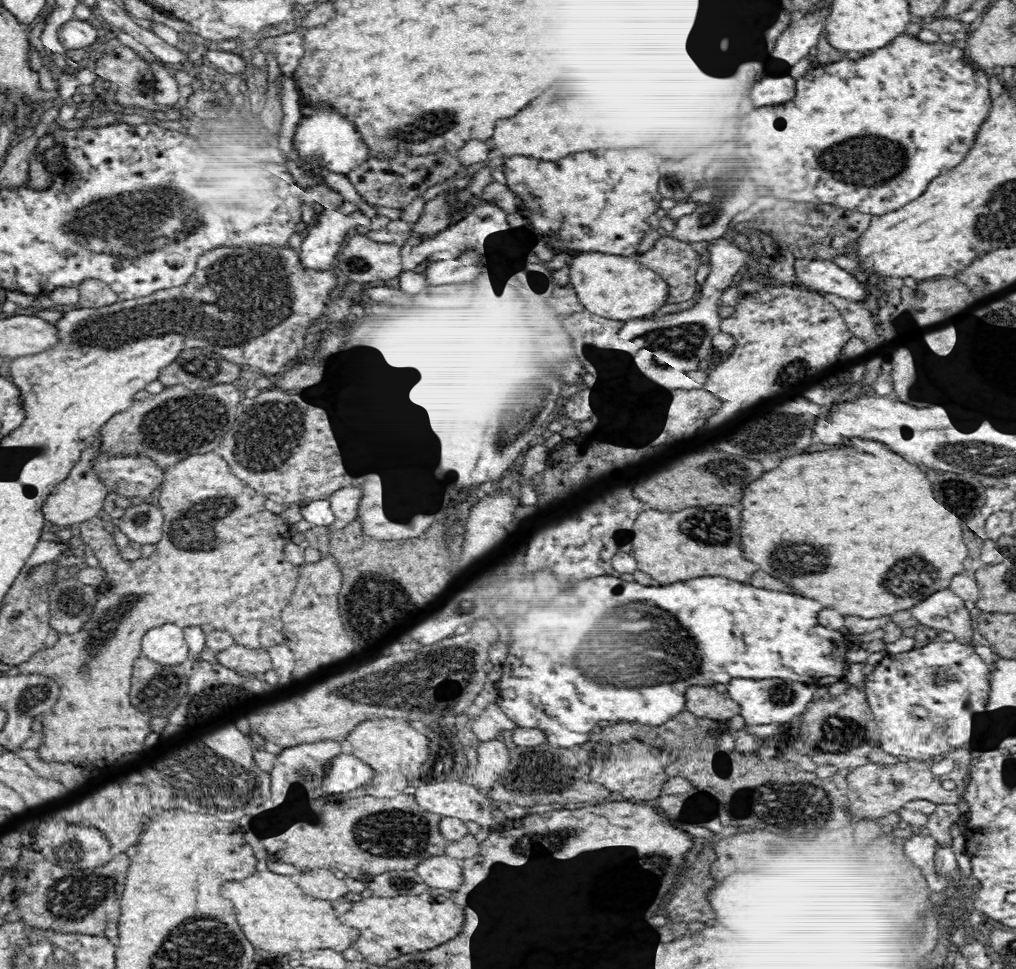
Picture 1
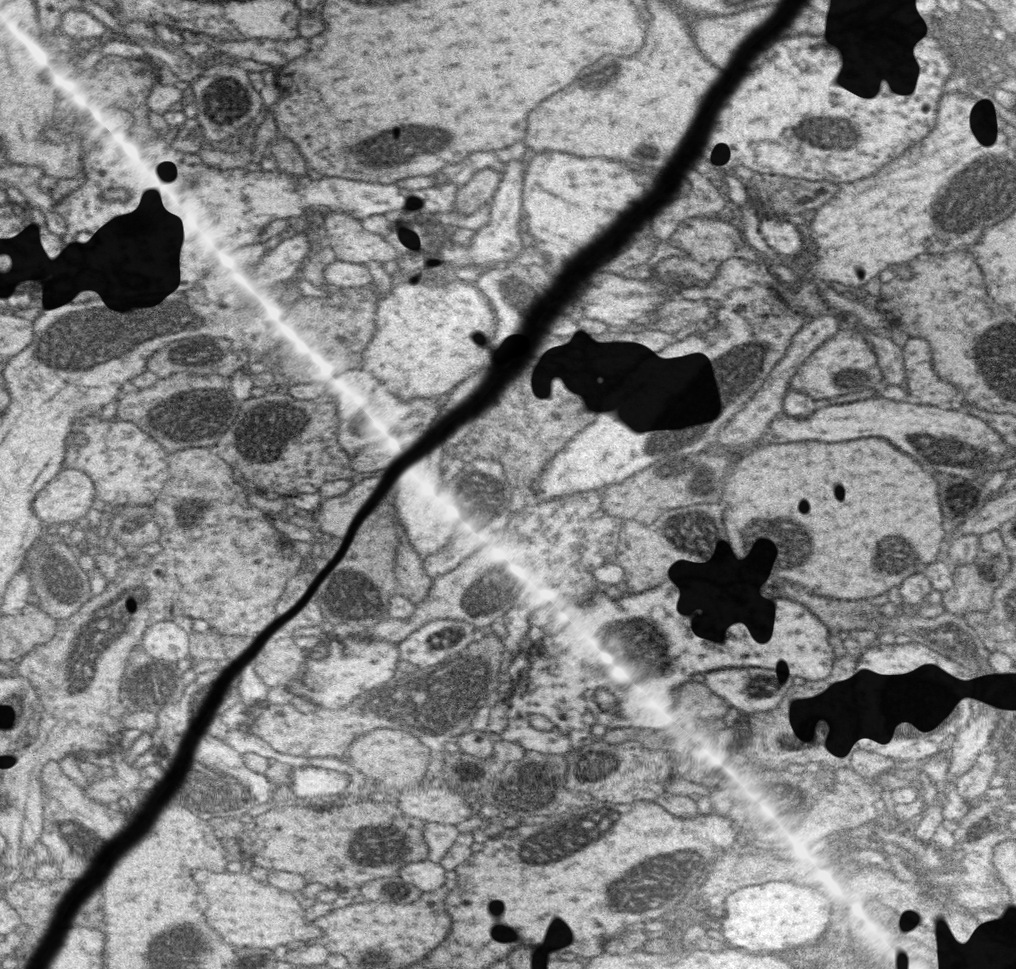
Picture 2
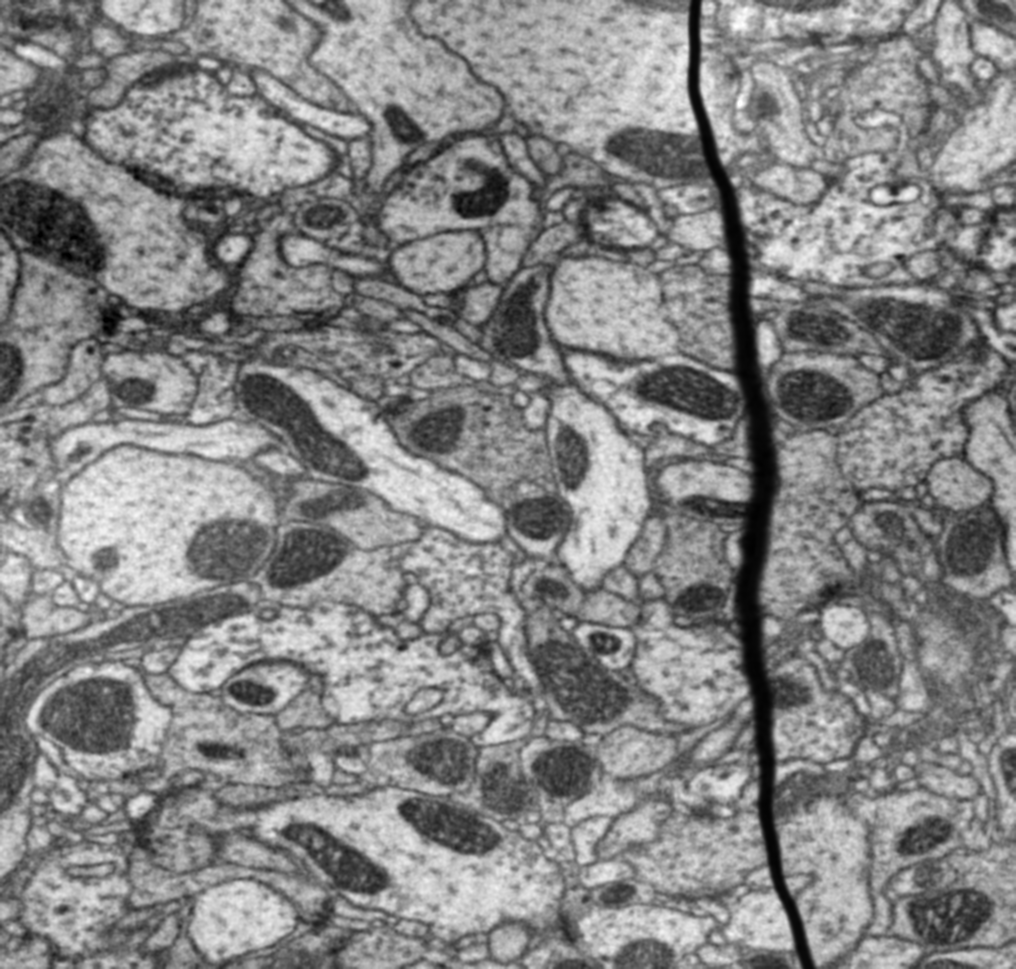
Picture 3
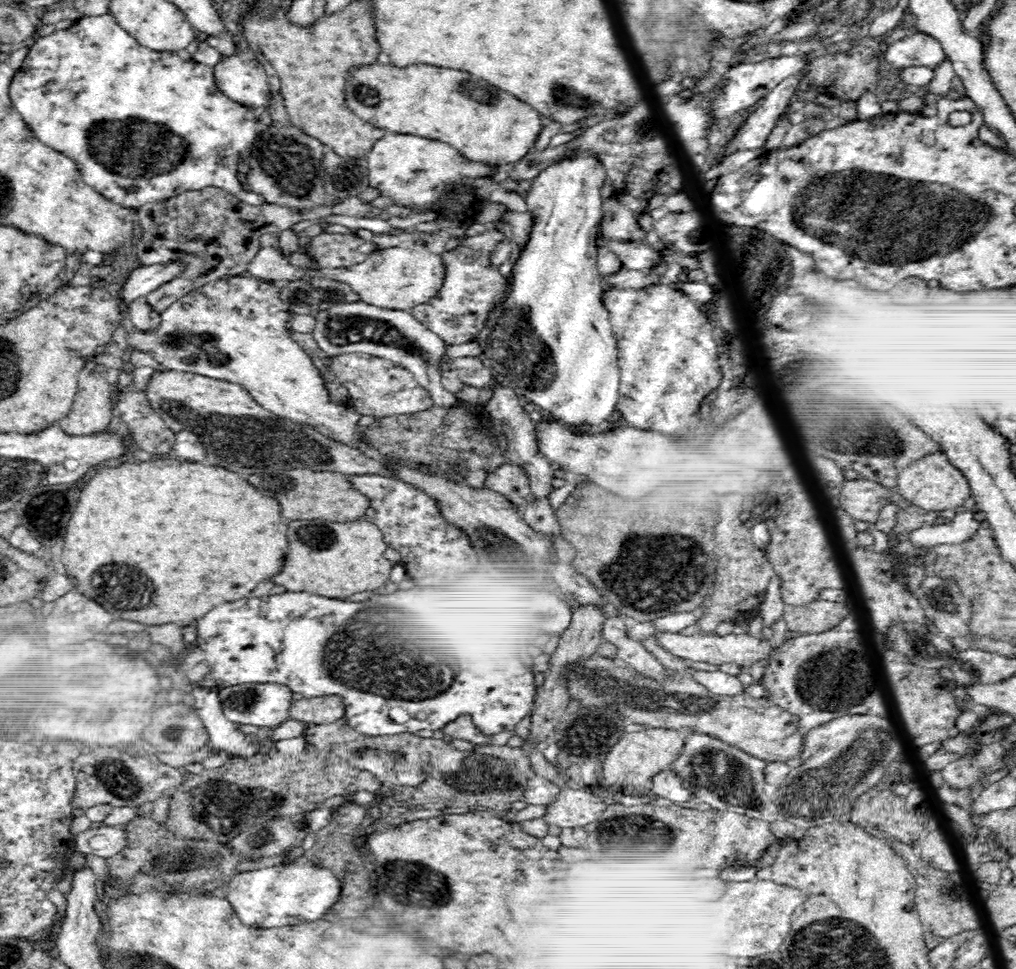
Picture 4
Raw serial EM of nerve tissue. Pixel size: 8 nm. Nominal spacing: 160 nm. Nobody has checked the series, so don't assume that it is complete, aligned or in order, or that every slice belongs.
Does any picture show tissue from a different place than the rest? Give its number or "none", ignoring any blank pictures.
none

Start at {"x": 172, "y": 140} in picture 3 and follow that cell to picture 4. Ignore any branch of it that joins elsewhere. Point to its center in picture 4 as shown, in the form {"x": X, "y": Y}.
{"x": 143, "y": 126}

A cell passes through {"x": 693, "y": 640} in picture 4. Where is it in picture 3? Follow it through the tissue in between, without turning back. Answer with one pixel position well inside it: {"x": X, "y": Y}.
{"x": 552, "y": 585}

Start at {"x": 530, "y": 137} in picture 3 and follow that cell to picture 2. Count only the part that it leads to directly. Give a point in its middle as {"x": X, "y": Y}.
{"x": 481, "y": 190}

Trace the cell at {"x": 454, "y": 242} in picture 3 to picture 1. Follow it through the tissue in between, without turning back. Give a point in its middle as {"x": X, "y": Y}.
{"x": 617, "y": 287}

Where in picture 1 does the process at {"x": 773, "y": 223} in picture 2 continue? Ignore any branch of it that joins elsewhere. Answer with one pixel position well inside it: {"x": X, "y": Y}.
{"x": 820, "y": 275}

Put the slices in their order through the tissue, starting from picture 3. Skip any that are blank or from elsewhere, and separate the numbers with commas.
3, 2, 1, 4

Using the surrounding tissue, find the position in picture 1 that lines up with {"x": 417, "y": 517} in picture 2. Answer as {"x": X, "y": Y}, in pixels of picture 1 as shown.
{"x": 445, "y": 549}

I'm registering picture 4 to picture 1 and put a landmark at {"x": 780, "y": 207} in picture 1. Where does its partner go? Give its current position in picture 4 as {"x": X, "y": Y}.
{"x": 237, "y": 197}

